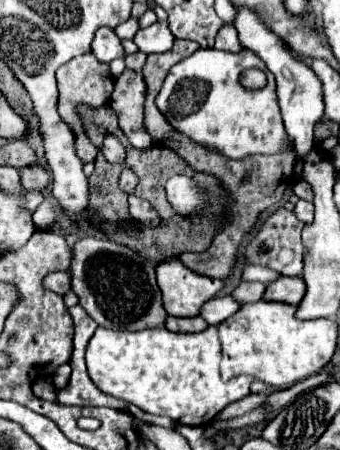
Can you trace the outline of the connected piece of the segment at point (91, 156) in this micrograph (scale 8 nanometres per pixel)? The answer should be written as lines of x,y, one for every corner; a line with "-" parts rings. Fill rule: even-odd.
86,54
86,56
78,56
72,62
64,64
56,72
56,80
58,80
58,90
60,90
58,110
60,110
60,116
72,126
75,136
76,154
78,154
83,163
92,162
96,158
98,150
87,137
84,124
82,124
82,118
80,118
76,106
80,106
80,104
90,106
90,108
106,106
108,100
110,100
110,94
114,90
114,76
112,76
108,64
98,62
94,54

